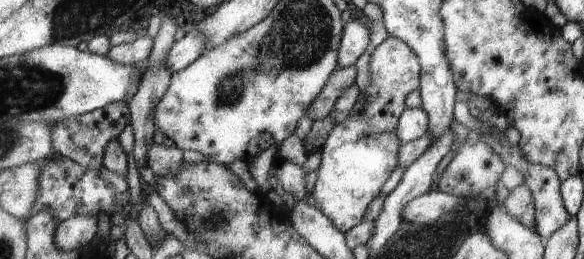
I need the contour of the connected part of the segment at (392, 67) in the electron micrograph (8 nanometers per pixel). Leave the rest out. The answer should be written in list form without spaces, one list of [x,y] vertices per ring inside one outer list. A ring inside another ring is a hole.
[[[389,36],[383,43],[380,43],[374,53],[370,53],[370,76],[372,78],[371,85],[366,89],[366,101],[364,109],[360,112],[366,112],[369,115],[369,122],[373,127],[373,132],[383,133],[396,130],[401,114],[407,109],[404,104],[406,96],[413,90],[418,89],[419,81],[422,76],[422,63],[419,62],[418,55],[414,53],[406,42],[399,38]]]

